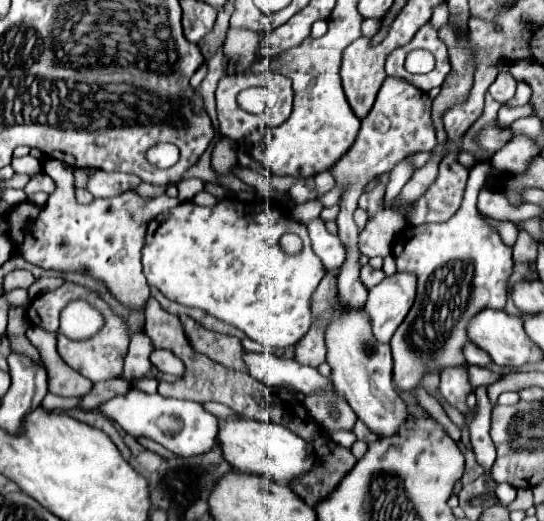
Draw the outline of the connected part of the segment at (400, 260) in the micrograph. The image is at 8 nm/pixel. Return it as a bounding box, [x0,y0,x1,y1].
[390,162,512,392]

